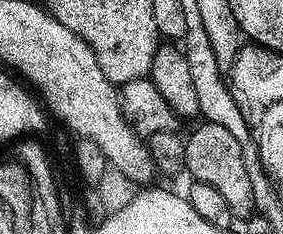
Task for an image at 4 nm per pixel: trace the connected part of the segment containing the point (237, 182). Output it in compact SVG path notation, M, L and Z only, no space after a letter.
M200 123L200 128L185 140L185 172L191 175L192 181L200 180L214 186L225 198L232 217L247 218L256 211L253 200L253 182L249 182L249 174L245 171L245 158L241 155L241 142L225 130L225 126Z

